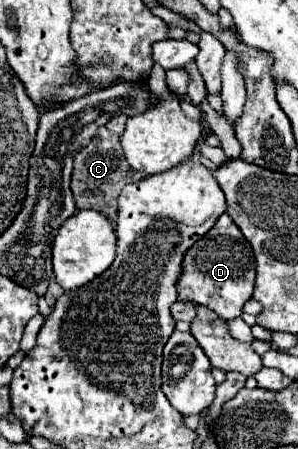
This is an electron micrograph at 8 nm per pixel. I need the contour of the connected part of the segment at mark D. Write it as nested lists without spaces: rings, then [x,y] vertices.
[[[223,214],[215,226],[197,240],[183,256],[181,274],[177,280],[177,292],[179,300],[189,300],[201,306],[207,306],[215,310],[223,320],[231,320],[241,316],[243,304],[253,294],[253,282],[255,282],[255,258],[249,242],[243,238],[241,230],[235,226],[235,222],[229,218],[229,214]]]

